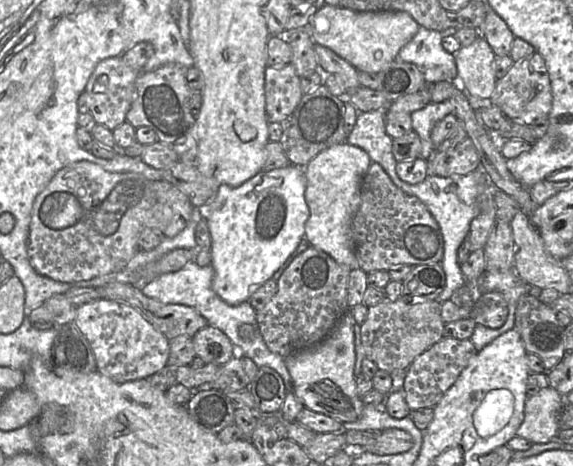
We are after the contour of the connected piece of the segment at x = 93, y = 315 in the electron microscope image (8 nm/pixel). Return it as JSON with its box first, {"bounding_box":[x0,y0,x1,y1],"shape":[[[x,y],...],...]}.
{"bounding_box":[74,299,170,383],"shape":[[[98,299],[83,304],[76,309],[74,323],[90,344],[97,371],[117,383],[147,379],[168,365],[170,341],[156,330],[137,309],[128,304],[109,299]]]}

